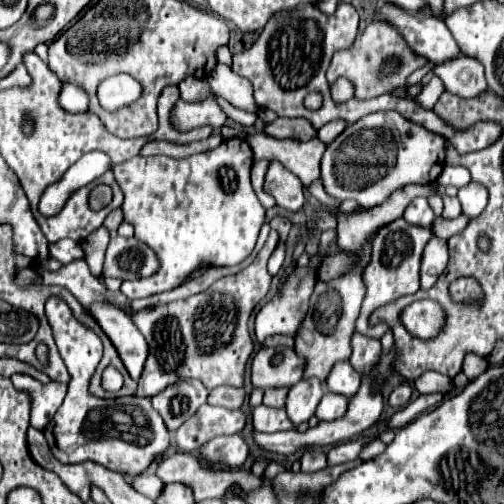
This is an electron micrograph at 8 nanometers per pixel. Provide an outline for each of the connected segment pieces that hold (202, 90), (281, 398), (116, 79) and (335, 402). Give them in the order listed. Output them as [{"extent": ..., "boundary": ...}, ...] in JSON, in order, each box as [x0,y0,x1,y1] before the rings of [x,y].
[{"extent":[179,77,211,101],"boundary":[[[195,77],[183,79],[183,83],[179,83],[179,91],[181,91],[181,99],[185,99],[185,101],[199,101],[199,99],[211,95],[207,81],[201,81]]]},{"extent":[263,389,289,409],"boundary":[[[269,389],[269,391],[265,393],[265,397],[263,397],[263,405],[265,405],[265,407],[275,407],[275,409],[285,407],[287,391],[289,391],[289,389]]]},{"extent":[105,75,141,111],"boundary":[[[113,75],[111,77],[111,103],[105,105],[109,111],[127,107],[131,101],[137,101],[141,95],[141,85],[131,75]]]},{"extent":[317,393,349,421],"boundary":[[[325,393],[319,407],[317,407],[317,417],[321,421],[331,421],[331,419],[339,419],[339,415],[345,415],[347,411],[347,403],[349,399],[345,395],[337,395],[337,393]]]}]

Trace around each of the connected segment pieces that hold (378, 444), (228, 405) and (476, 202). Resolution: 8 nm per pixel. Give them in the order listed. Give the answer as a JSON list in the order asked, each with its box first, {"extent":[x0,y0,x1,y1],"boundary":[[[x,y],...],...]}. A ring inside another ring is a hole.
[{"extent":[359,439,387,461],"boundary":[[[375,439],[373,443],[369,443],[369,445],[361,451],[359,457],[361,457],[363,461],[367,461],[367,459],[375,459],[377,455],[381,455],[381,453],[385,451],[385,447],[387,447],[387,445],[385,445],[381,439]]]},{"extent":[209,385,245,409],"boundary":[[[229,385],[215,387],[209,393],[209,405],[219,405],[225,409],[239,409],[243,405],[243,399],[245,399],[245,391],[229,387]]]},{"extent":[457,181,488,218],"boundary":[[[471,181],[467,187],[459,189],[457,199],[461,201],[462,213],[470,218],[479,216],[488,203],[488,192],[483,185]]]}]

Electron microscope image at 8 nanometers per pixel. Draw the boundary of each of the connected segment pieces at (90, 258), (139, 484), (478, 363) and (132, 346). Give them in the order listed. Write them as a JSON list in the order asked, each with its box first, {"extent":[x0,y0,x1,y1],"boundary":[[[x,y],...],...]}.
[{"extent":[83,227,109,277],"boundary":[[[99,227],[97,231],[93,231],[83,243],[83,253],[85,253],[85,261],[91,269],[91,273],[95,277],[101,275],[101,267],[103,267],[103,257],[105,257],[105,249],[109,243],[109,231],[105,227]]]},{"extent":[133,475,165,499],"boundary":[[[139,475],[139,477],[135,479],[133,487],[135,487],[137,491],[145,493],[145,495],[151,497],[151,499],[157,499],[157,495],[163,493],[165,483],[163,483],[157,475]]]},{"extent":[463,353,489,381],"boundary":[[[469,353],[469,355],[465,355],[465,359],[463,359],[463,373],[467,375],[469,381],[473,381],[475,377],[479,377],[487,367],[489,367],[487,357],[479,357],[479,355],[475,355],[475,353]]]},{"extent":[87,303,149,379],"boundary":[[[93,303],[87,307],[91,315],[99,321],[107,337],[117,347],[129,375],[139,379],[143,373],[143,363],[149,355],[149,345],[143,339],[143,333],[131,321],[131,315],[113,303]]]}]

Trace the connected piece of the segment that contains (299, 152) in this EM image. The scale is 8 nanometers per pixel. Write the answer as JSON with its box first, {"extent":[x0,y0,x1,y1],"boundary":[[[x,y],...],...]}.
{"extent":[247,135,325,187],"boundary":[[[249,135],[247,143],[253,149],[255,159],[277,159],[289,171],[293,171],[305,187],[321,177],[321,157],[325,143],[319,139],[297,141],[297,139],[275,139],[267,135]]]}

